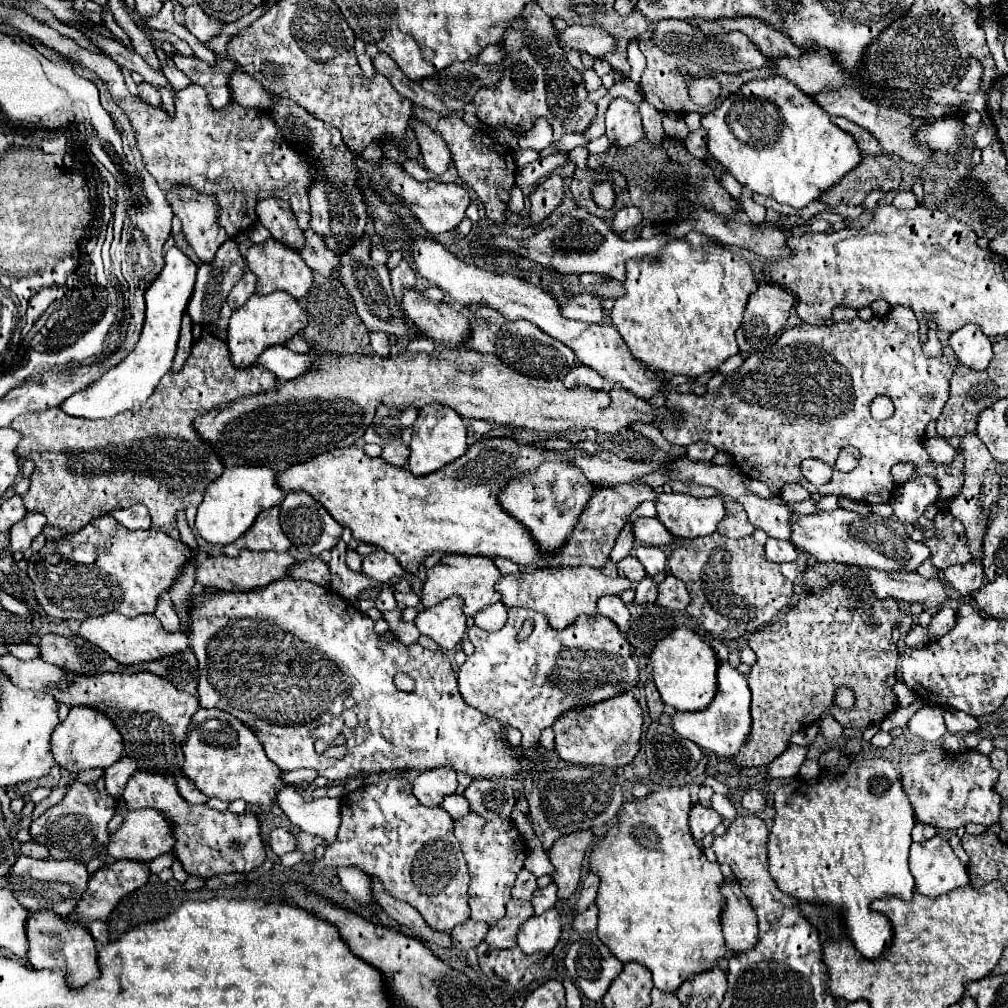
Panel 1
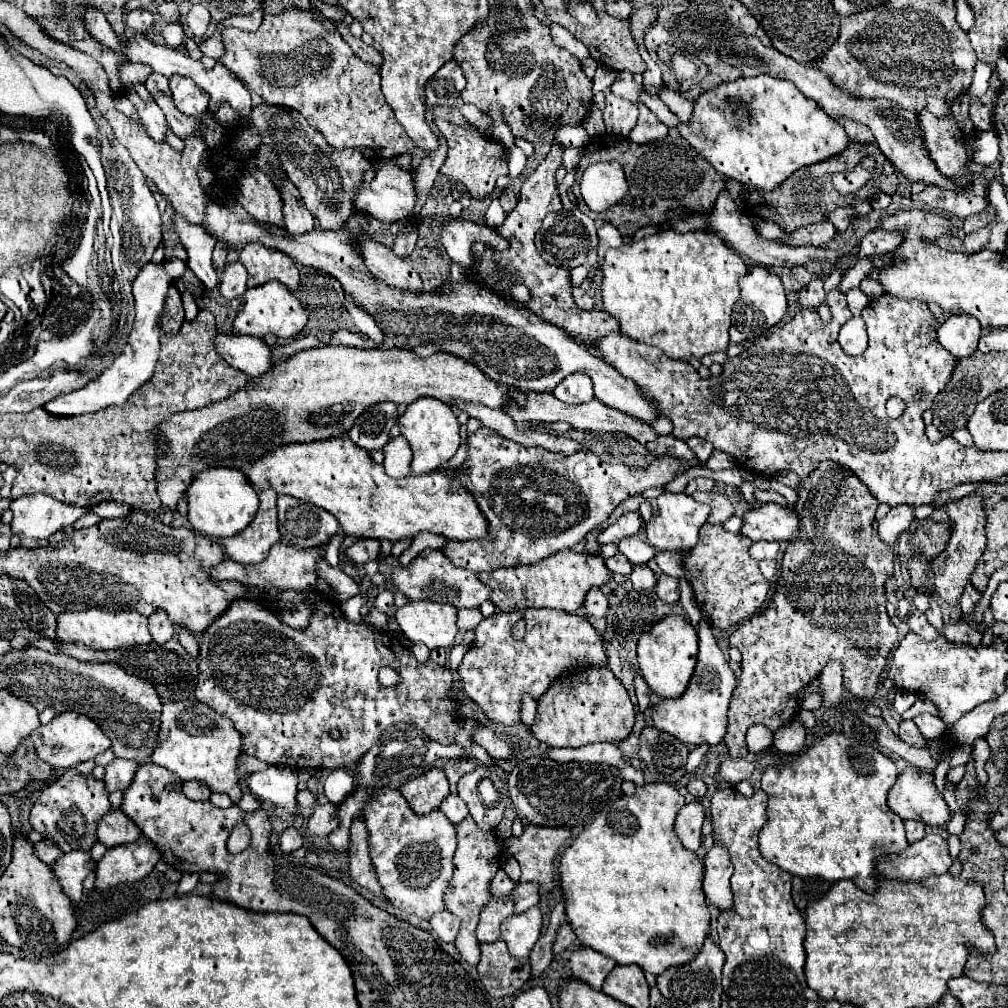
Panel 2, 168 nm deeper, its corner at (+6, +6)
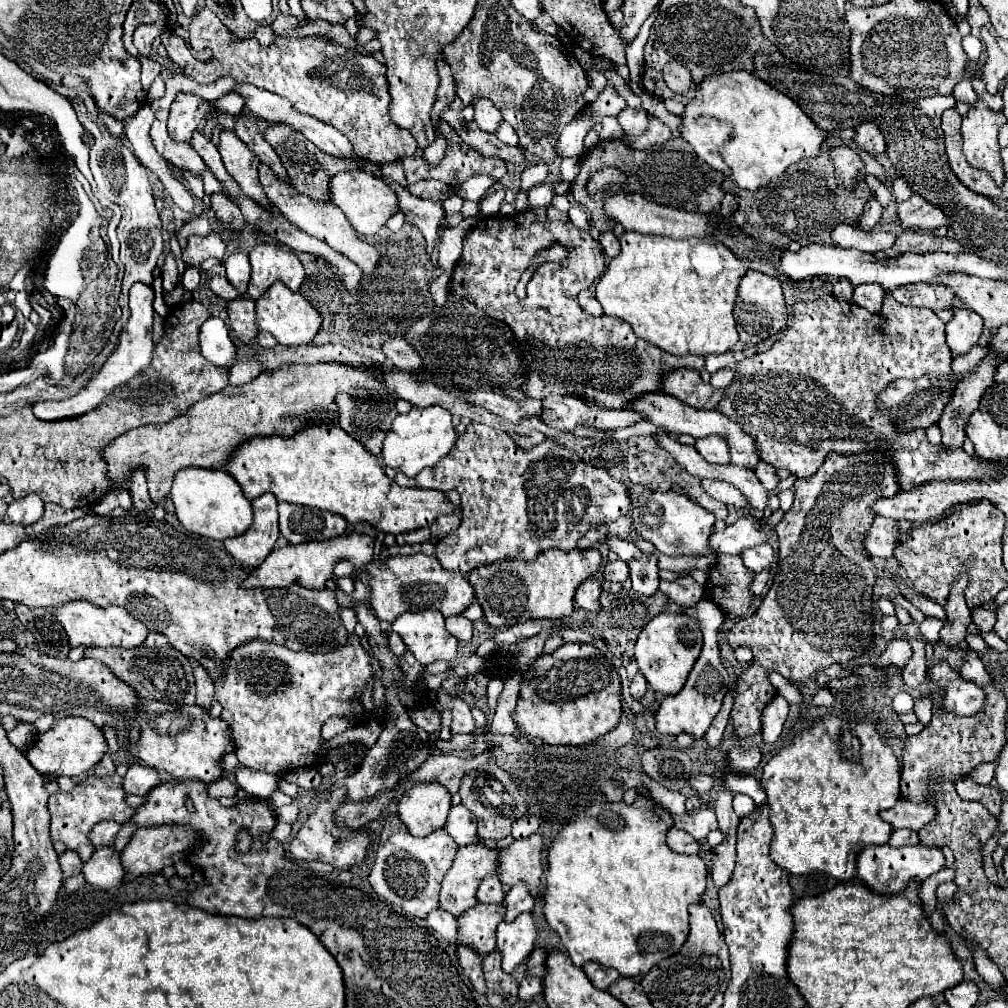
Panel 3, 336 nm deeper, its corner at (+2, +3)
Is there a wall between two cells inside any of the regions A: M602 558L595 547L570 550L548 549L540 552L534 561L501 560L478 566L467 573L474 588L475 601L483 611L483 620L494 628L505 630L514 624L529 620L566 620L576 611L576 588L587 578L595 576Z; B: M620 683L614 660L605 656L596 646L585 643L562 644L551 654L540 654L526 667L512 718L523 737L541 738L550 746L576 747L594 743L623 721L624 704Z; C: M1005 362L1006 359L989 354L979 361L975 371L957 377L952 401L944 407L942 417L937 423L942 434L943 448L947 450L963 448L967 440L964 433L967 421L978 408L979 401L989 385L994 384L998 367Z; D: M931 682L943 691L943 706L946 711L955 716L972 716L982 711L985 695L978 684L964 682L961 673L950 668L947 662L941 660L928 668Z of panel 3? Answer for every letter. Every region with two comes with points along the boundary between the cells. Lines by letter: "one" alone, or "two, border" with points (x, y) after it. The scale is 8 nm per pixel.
A: one
B: one
C: one
D: one

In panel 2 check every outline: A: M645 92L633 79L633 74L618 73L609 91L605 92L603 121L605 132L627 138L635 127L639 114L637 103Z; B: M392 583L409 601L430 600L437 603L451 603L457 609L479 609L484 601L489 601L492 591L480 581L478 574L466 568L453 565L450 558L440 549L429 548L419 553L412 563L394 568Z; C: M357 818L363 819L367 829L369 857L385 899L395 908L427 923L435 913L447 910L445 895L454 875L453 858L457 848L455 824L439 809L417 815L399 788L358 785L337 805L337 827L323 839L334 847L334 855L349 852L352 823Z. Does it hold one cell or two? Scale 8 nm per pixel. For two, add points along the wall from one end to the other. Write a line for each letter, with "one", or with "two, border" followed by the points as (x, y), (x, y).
A: two, border (609, 91), (623, 97), (636, 104)
B: one
C: one

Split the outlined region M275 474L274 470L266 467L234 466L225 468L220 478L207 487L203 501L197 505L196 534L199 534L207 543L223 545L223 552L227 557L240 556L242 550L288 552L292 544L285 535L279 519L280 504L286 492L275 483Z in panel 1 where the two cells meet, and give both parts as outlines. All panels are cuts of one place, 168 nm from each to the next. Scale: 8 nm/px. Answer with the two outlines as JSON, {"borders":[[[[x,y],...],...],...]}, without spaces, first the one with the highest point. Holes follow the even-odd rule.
{"borders":[[[[234,466],[225,468],[220,478],[212,482],[207,490],[204,492],[203,501],[197,505],[195,531],[207,543],[212,545],[228,545],[234,543],[249,531],[250,527],[256,522],[257,516],[261,511],[265,511],[282,503],[286,492],[275,483],[276,472],[266,467],[247,467],[247,466]]],[[[279,505],[261,511],[249,531],[246,531],[234,543],[224,546],[225,555],[235,558],[240,556],[242,550],[288,552],[292,544],[281,527],[279,516]]]]}

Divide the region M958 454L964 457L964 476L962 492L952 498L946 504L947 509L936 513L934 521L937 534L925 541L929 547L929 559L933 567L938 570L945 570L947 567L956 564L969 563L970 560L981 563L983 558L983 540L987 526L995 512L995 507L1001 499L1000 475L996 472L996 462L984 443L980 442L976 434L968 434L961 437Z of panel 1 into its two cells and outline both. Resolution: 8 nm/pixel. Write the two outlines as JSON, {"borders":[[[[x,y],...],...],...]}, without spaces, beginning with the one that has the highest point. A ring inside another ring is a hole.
{"borders":[[[[968,434],[961,437],[961,443],[958,454],[964,457],[964,476],[962,492],[960,495],[952,498],[950,503],[946,504],[946,511],[952,514],[953,518],[959,519],[965,527],[965,537],[969,544],[972,561],[981,563],[983,558],[983,540],[986,534],[987,526],[995,512],[995,507],[1001,499],[1003,491],[1001,490],[1000,475],[996,472],[996,462],[984,443],[980,442],[976,434]]],[[[944,509],[936,513],[933,521],[937,534],[925,541],[931,553],[929,559],[933,567],[945,570],[951,565],[969,563],[972,554],[963,523]]]]}

